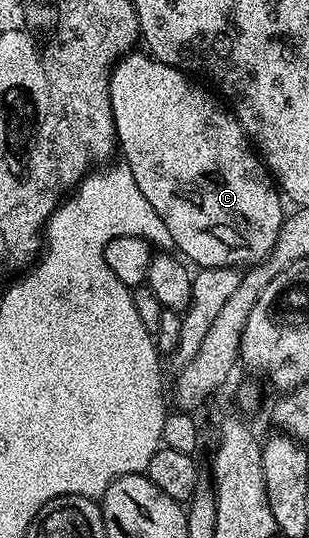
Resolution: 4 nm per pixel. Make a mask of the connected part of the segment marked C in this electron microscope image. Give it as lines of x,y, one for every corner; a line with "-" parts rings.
150,53
135,54
124,55
111,73
115,138
118,150
127,158
125,166
133,173
141,193
145,193
145,201
165,221
174,250
199,269
243,269
261,262
273,249
285,218
284,200
271,172
234,115
206,86
198,87
194,78

